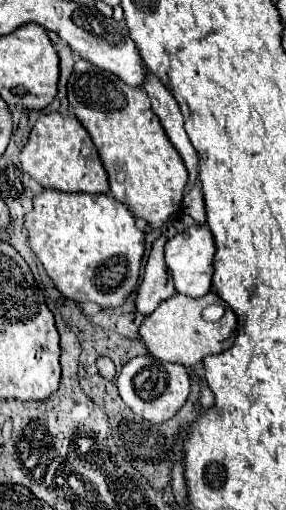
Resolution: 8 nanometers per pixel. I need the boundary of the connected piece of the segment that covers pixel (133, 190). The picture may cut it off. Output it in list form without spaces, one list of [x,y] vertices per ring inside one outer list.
[[[79,59],[67,83],[67,95],[71,111],[83,123],[99,151],[113,197],[125,203],[135,217],[145,219],[153,229],[161,229],[167,221],[175,219],[181,213],[187,167],[165,135],[159,117],[151,111],[147,93]]]

